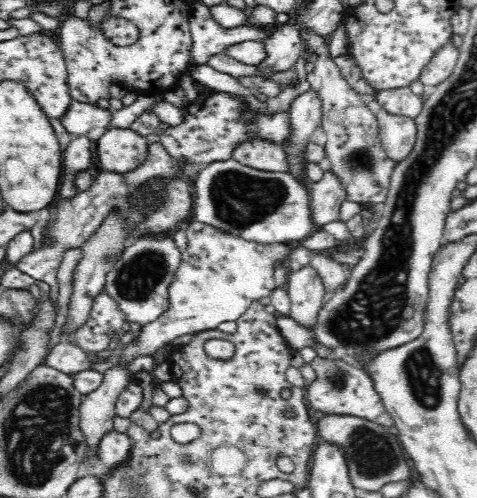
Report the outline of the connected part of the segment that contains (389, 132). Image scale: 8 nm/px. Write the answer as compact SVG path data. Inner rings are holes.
M376 100L370 102L368 108L378 118L385 154L397 164L403 162L414 151L418 135L415 120L388 115Z

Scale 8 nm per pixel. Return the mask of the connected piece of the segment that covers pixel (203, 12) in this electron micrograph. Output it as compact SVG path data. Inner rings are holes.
M192 1L190 30L192 44L190 45L190 66L206 66L212 56L226 55L230 46L242 42L264 42L272 30L254 28L250 25L224 28L210 14L209 6L200 1Z

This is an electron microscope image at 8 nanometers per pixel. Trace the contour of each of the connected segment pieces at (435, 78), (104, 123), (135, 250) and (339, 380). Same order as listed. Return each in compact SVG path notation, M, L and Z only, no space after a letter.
M448 41L433 54L433 58L420 72L418 79L421 84L432 89L444 82L452 74L458 57L459 48L454 41Z
M75 100L61 122L74 136L88 136L93 129L109 129L114 113L109 108Z
M169 234L138 236L138 238L128 241L118 262L108 272L104 291L116 300L118 306L126 313L129 322L138 322L143 327L145 324L158 320L162 313L168 312L168 308L170 308L170 284L174 282L174 274L176 274L181 260L181 252L174 238Z
M329 356L327 359L314 358L311 368L316 372L316 380L307 384L305 397L308 399L308 408L312 406L324 414L350 415L370 420L374 424L384 427L395 426L394 417L386 410L380 393L374 389L374 379L363 368L350 366L342 359Z

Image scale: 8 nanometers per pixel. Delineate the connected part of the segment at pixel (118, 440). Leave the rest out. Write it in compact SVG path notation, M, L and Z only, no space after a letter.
M114 427L109 428L100 437L97 444L96 454L98 454L101 468L112 468L121 465L127 457L131 447L130 437L126 433L116 431Z

